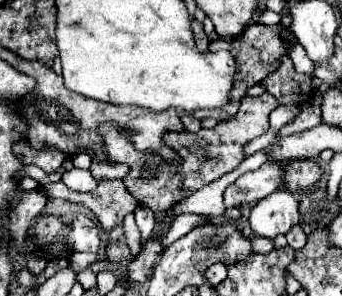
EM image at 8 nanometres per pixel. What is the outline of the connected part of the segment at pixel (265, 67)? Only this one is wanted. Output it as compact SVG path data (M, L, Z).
M252 23L242 33L242 39L214 39L214 41L210 41L210 47L208 47L210 51L222 51L222 49L226 49L226 51L230 51L234 55L234 61L238 63L238 75L234 75L234 87L230 91L230 103L226 103L226 107L216 107L214 111L192 111L190 115L196 117L196 119L214 117L218 121L234 117L236 111L238 111L240 99L246 95L246 89L252 87L254 83L260 83L268 73L272 73L280 65L280 55L288 53L286 45L280 41L280 31L282 31L280 25L268 27L268 25L256 25L256 23Z

